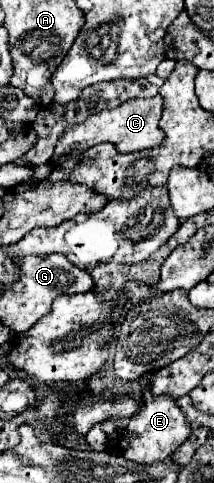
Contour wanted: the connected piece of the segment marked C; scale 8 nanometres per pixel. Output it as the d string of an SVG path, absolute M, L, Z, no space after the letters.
M157 94L155 98L149 98L149 100L129 100L115 110L93 114L77 126L67 126L63 138L59 140L59 144L55 148L51 164L55 166L57 162L63 162L69 156L79 154L95 144L101 144L101 142L115 144L119 152L137 152L137 150L145 150L145 148L157 148L165 140L165 136L163 136L165 132L159 128L161 112L163 112L163 100Z

